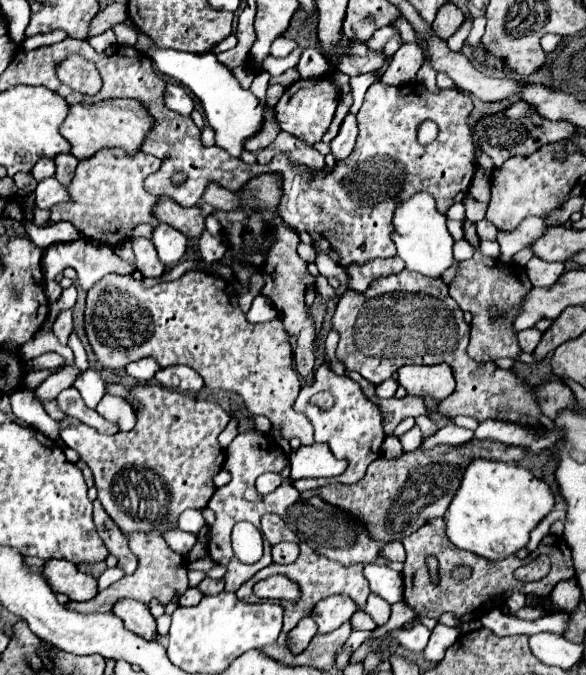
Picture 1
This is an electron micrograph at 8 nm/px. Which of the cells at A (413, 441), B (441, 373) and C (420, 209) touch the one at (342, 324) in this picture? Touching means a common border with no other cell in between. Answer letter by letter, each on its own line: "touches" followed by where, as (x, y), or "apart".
A: apart
B: touches (436, 364)
C: touches (422, 274)

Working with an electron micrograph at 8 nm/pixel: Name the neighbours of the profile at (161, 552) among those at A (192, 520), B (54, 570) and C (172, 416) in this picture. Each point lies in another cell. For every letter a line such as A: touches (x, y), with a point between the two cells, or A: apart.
A: apart
B: touches (85, 601)
C: touches (146, 532)

